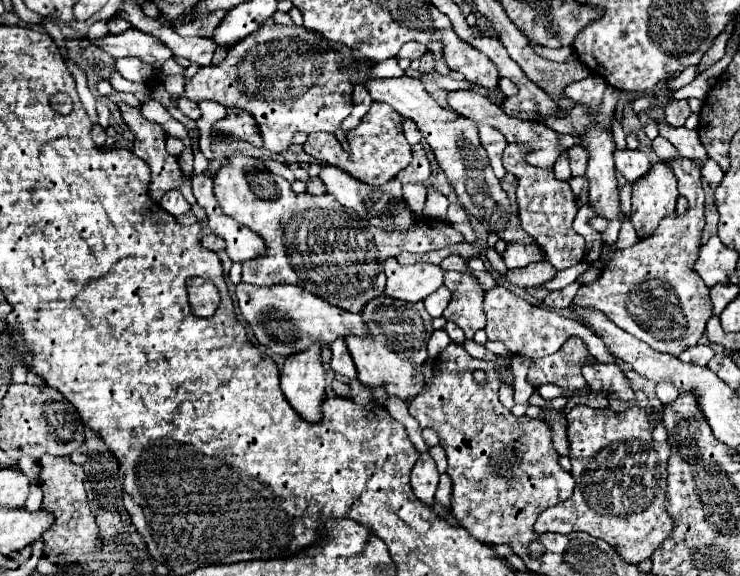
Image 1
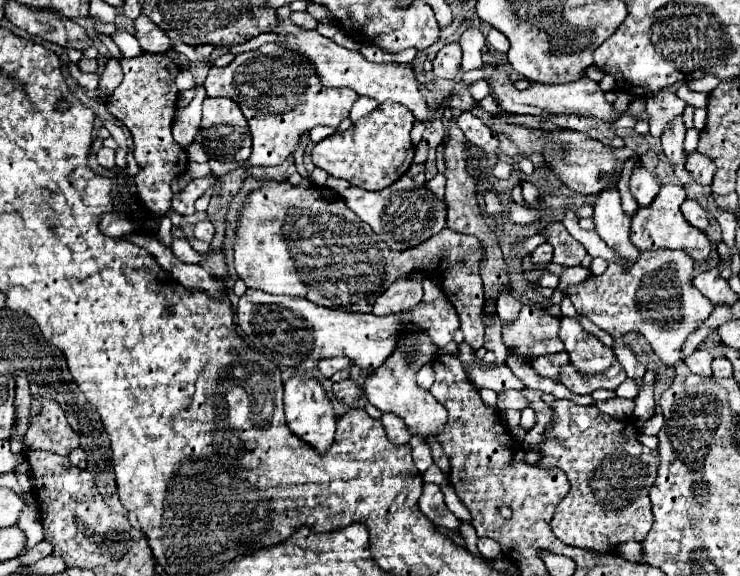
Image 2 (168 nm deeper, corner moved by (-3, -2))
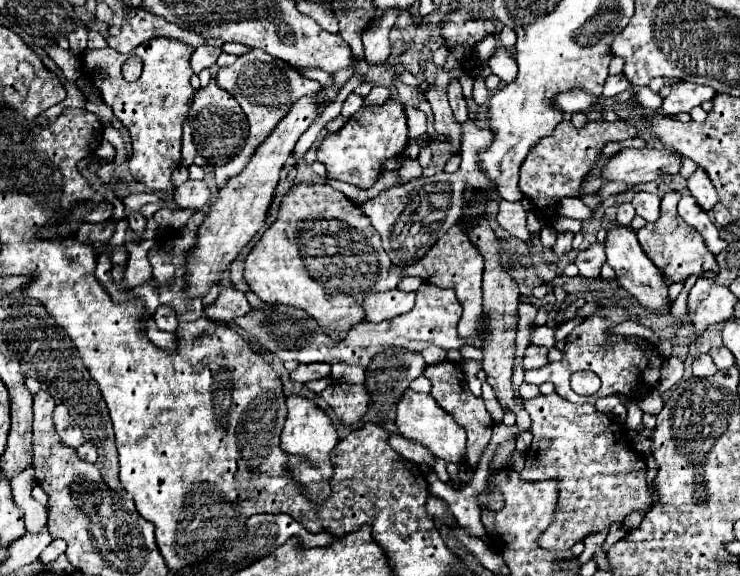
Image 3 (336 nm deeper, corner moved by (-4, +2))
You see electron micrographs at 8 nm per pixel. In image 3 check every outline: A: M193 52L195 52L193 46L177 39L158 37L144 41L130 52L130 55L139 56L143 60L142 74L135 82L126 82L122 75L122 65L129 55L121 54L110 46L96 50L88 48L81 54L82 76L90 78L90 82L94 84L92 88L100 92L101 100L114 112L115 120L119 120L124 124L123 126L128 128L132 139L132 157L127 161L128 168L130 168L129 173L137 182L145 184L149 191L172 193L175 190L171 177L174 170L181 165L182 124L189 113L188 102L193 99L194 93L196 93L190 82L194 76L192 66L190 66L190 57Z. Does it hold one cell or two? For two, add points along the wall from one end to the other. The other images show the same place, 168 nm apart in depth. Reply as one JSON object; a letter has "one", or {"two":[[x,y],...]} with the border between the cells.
{"A":"one"}

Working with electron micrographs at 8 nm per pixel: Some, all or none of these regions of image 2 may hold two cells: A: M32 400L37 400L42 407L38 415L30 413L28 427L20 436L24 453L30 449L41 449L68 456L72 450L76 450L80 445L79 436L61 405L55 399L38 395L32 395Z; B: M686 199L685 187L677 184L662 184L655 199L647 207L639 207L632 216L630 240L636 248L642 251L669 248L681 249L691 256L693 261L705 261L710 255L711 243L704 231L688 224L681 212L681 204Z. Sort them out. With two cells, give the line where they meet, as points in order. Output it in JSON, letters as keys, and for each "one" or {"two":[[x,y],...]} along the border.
{"A":"one","B":"one"}

